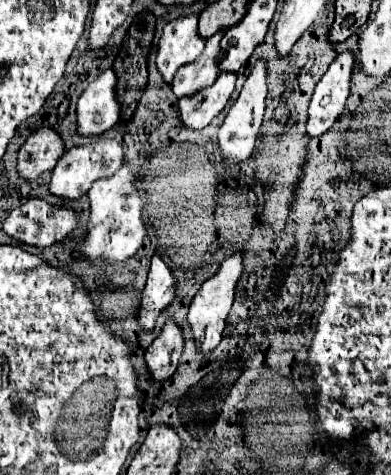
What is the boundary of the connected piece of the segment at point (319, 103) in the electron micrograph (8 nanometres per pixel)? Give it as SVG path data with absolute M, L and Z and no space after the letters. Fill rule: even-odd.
M341 53L323 79L317 83L315 93L309 103L309 119L307 119L307 135L319 137L331 129L337 117L345 109L345 101L349 97L349 83L353 71L353 55Z

